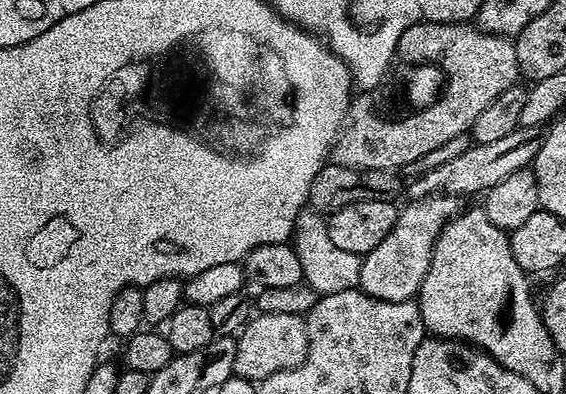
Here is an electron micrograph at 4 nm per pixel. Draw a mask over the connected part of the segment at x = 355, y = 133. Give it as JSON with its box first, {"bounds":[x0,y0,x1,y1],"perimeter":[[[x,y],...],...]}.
{"bounds":[331,23,520,170],"perimeter":[[[475,23],[424,26],[419,29],[418,39],[428,48],[435,46],[436,60],[448,68],[448,76],[452,76],[448,96],[444,96],[436,108],[428,108],[424,116],[412,116],[412,120],[404,120],[404,124],[391,124],[372,116],[349,115],[333,143],[331,163],[358,170],[401,170],[407,164],[414,166],[428,151],[450,142],[450,138],[465,135],[474,118],[478,118],[502,90],[513,88],[520,76],[515,43],[509,37],[483,32]]]}

